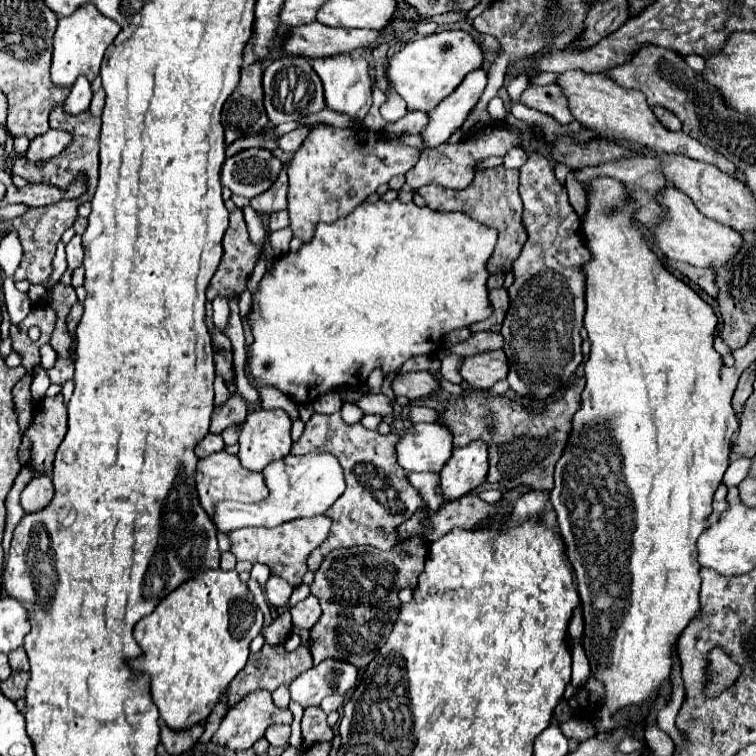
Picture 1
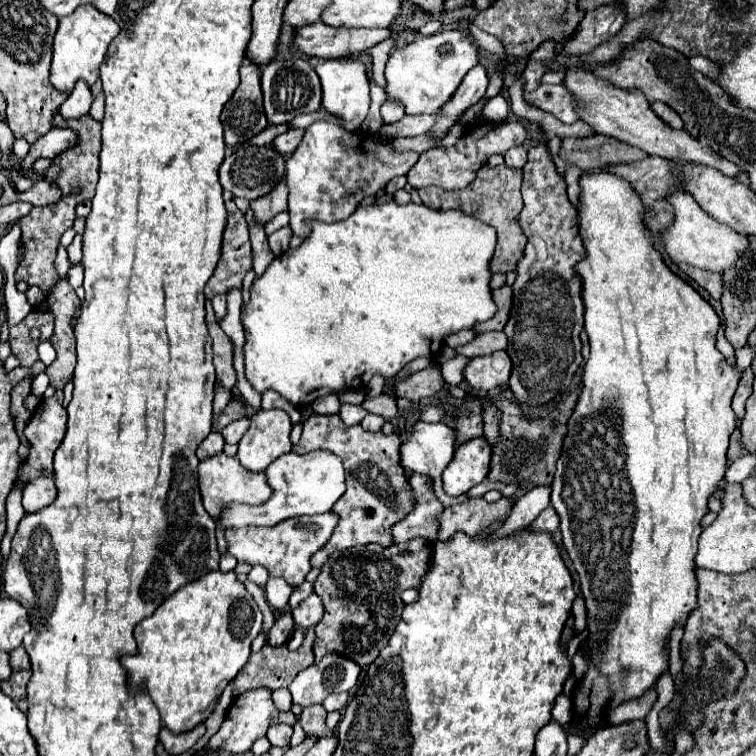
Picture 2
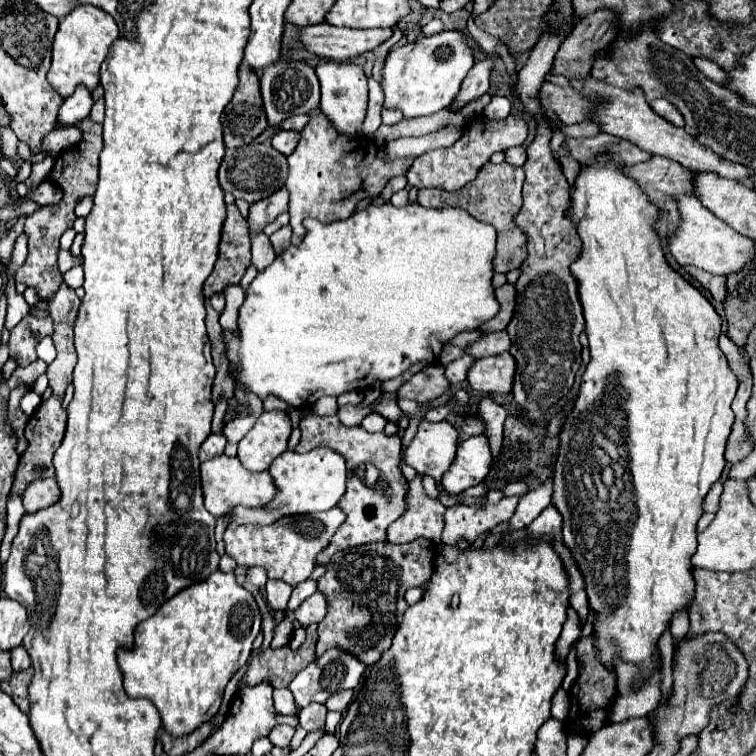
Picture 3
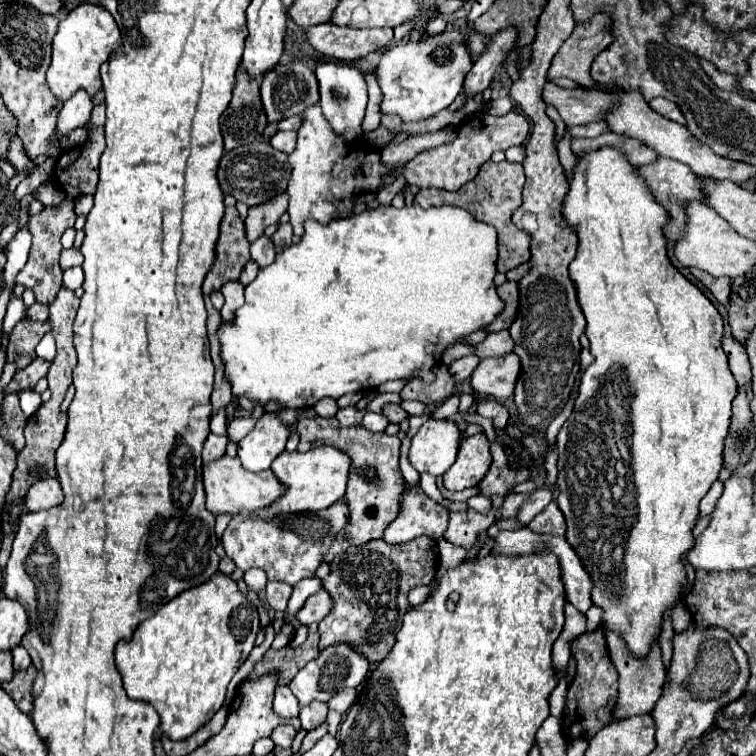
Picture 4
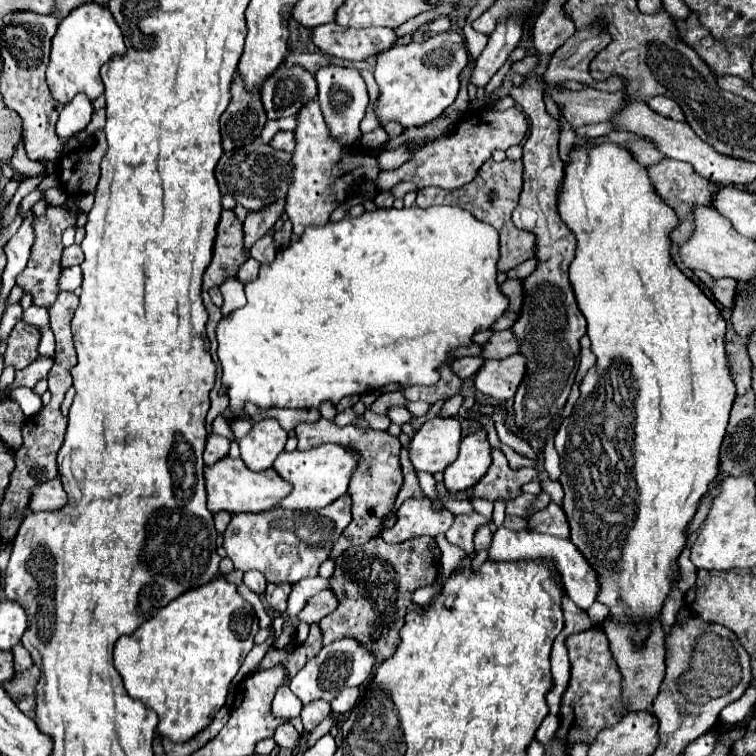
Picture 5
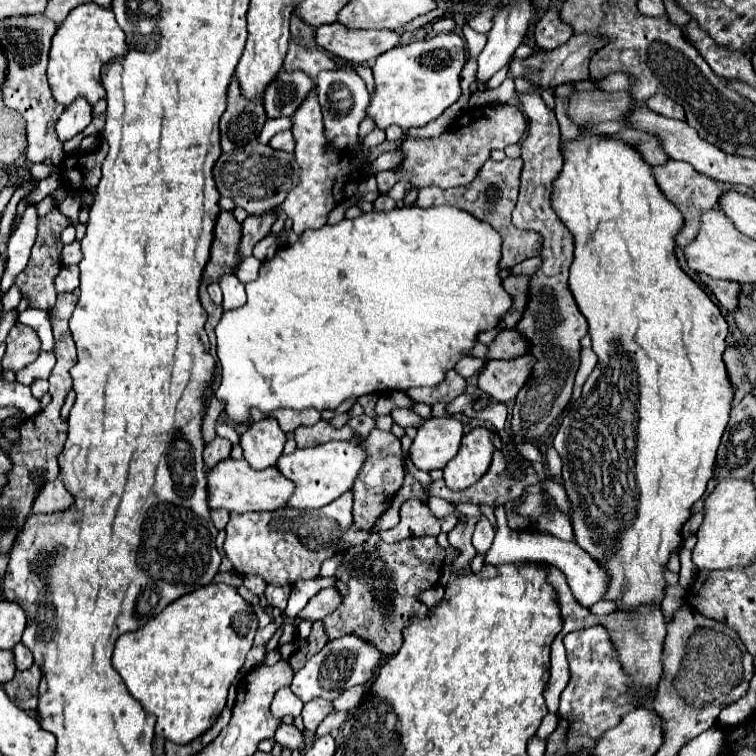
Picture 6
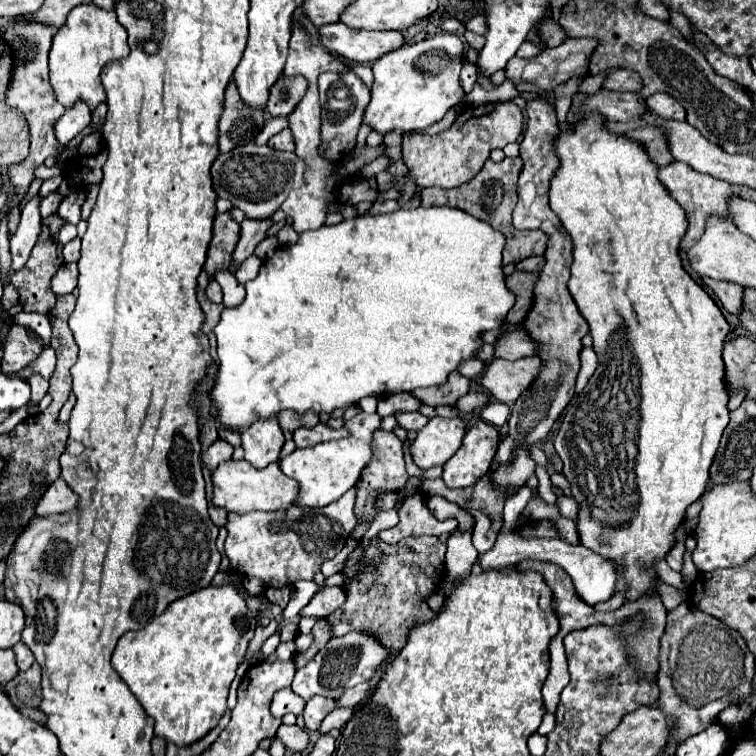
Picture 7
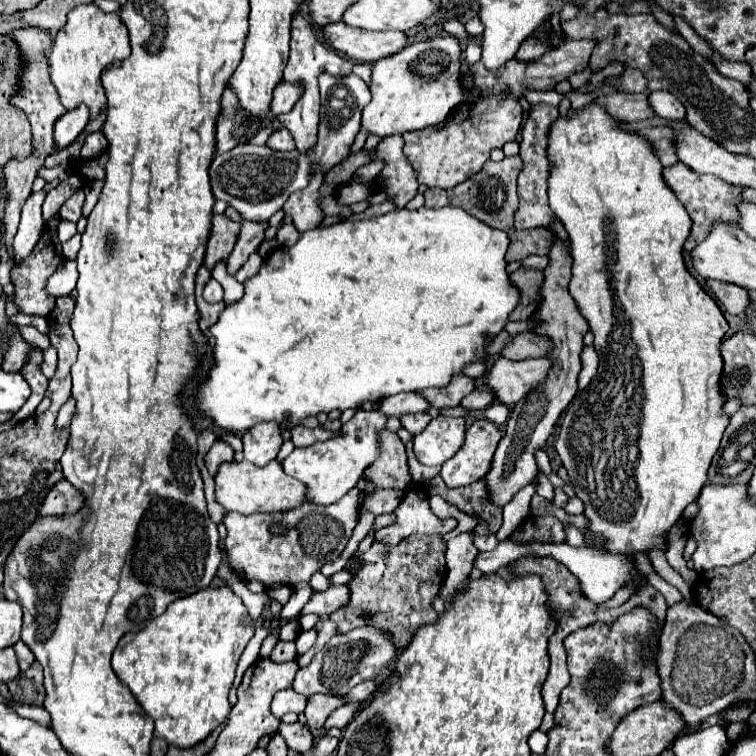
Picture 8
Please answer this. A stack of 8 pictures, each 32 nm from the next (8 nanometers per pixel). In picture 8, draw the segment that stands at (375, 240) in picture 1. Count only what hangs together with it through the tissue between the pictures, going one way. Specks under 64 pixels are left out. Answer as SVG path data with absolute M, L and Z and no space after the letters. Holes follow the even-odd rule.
M418 208L418 210L394 210L378 218L364 218L364 220L344 220L332 226L322 226L314 230L306 230L300 240L282 250L276 248L270 256L270 260L264 260L260 272L244 282L246 294L240 302L226 306L220 314L218 324L210 328L210 332L216 338L216 356L214 356L214 368L210 370L206 382L200 386L200 394L196 400L196 406L200 412L204 412L214 426L218 426L222 432L246 432L254 424L262 420L276 420L282 424L284 414L290 414L294 422L304 420L306 416L316 416L320 412L332 412L332 410L348 410L348 408L360 408L362 402L374 400L380 402L386 396L400 394L400 392L416 392L430 386L446 386L452 378L452 374L460 374L462 368L474 360L484 360L484 348L488 344L488 334L496 336L504 330L510 312L516 308L520 294L510 284L510 278L506 274L506 262L504 254L508 248L508 236L502 230L490 228L488 224L476 220L462 208Z

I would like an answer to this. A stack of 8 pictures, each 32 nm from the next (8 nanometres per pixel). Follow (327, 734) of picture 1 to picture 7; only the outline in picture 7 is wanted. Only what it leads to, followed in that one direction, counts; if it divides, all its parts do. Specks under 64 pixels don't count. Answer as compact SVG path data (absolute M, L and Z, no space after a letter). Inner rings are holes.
M314 696L312 700L306 702L304 706L304 724L308 730L318 730L318 726L322 724L322 720L336 708L336 702L324 696Z

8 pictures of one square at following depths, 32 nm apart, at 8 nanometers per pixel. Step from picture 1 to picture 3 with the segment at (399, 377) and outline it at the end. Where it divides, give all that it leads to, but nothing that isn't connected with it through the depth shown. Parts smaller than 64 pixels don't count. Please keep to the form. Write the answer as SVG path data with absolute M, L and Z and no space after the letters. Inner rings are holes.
M436 362L436 364L430 364L428 368L424 368L424 372L414 374L408 382L404 382L398 388L396 394L398 394L398 398L408 398L408 400L426 404L428 400L434 400L448 390L450 390L450 382L444 376L442 364Z

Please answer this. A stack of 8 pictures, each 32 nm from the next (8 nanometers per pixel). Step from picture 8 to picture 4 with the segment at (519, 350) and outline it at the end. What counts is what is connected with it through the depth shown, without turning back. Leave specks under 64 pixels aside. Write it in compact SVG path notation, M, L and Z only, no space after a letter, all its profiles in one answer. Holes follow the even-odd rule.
M502 330L502 332L488 334L480 344L474 344L474 354L478 358L490 358L490 356L496 358L512 352L512 348L514 348L514 340L510 338L508 330Z

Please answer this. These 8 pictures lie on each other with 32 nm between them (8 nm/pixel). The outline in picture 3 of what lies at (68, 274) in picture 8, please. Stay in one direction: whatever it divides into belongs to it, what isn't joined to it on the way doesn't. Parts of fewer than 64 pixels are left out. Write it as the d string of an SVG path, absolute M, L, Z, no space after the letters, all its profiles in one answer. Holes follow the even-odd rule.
M74 266L74 268L70 268L70 270L64 274L64 282L66 282L70 288L74 288L74 290L82 286L82 280L84 280L82 266Z

